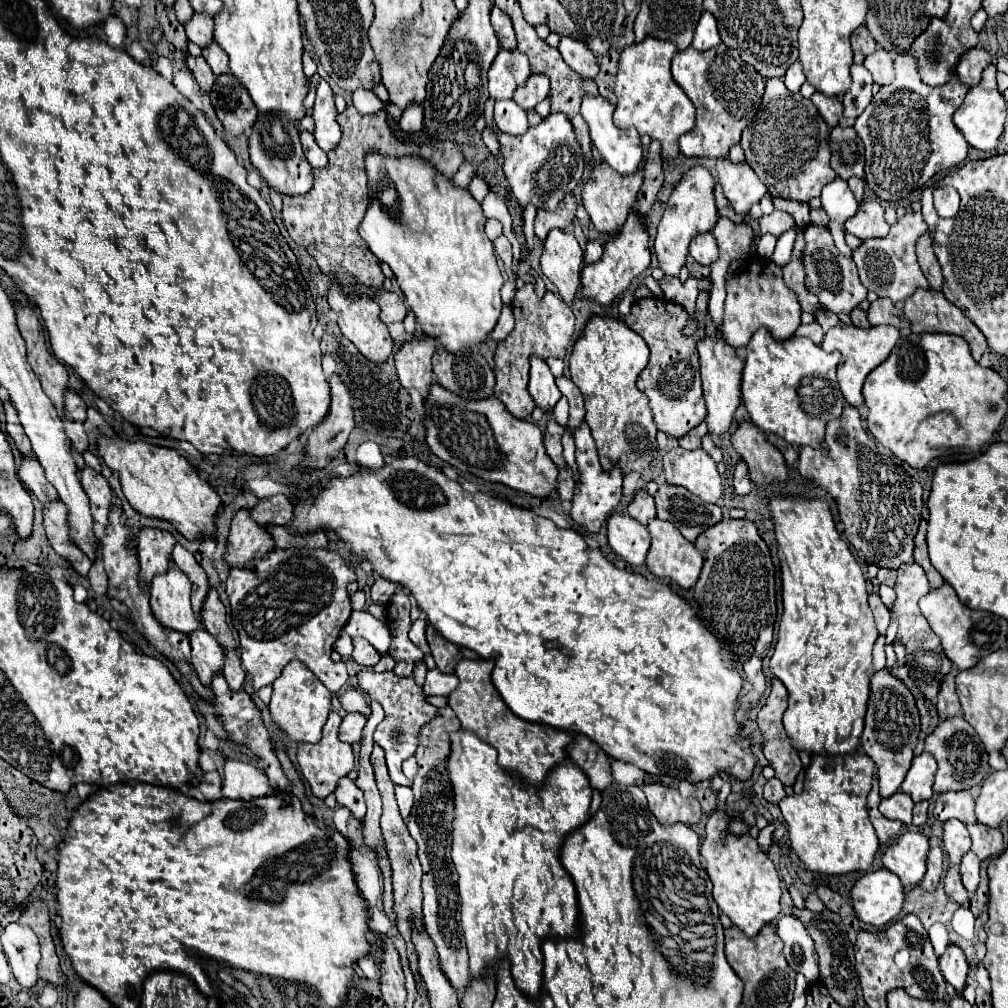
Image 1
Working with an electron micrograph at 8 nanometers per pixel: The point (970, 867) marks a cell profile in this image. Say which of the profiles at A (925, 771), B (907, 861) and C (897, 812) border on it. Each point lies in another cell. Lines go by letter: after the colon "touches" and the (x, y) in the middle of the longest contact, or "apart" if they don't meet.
A: apart
B: apart
C: apart

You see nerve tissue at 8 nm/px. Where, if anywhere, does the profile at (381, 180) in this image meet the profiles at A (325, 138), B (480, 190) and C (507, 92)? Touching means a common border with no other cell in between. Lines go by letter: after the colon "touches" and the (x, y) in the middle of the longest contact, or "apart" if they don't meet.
A: apart
B: touches (472, 196)
C: apart

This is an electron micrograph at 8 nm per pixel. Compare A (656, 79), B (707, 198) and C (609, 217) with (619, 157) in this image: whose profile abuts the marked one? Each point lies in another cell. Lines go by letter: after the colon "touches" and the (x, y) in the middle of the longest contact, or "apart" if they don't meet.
A: touches (618, 126)
B: apart
C: touches (618, 172)

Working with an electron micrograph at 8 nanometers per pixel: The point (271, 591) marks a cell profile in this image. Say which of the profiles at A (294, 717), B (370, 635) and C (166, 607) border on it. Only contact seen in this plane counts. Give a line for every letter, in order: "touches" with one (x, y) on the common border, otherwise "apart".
A: touches (309, 670)
B: touches (347, 621)
C: apart

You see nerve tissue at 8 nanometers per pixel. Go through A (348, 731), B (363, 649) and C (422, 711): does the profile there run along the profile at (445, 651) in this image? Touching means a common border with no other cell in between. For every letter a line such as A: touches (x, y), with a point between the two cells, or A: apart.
A: apart
B: apart
C: apart

